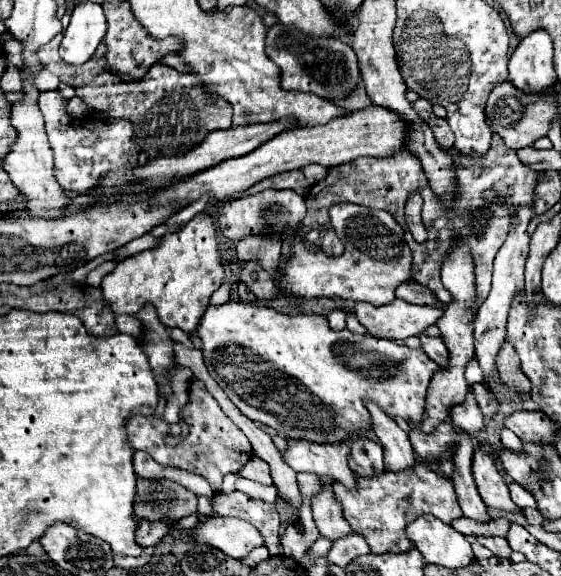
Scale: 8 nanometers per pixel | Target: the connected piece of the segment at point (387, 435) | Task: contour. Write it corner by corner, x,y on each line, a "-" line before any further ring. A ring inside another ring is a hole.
367,403
367,407
373,417
373,431
383,447
385,469
393,473
413,469
415,455
407,433
393,419
389,419
375,403

